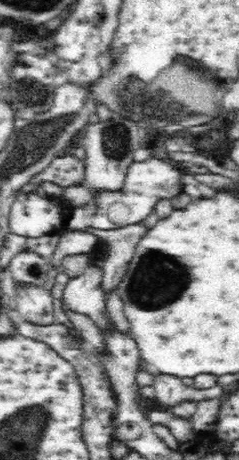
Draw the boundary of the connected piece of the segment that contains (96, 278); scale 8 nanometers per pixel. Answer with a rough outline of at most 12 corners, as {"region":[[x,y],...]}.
{"region":[[91,263],[62,291],[62,307],[88,315],[99,330],[107,292]]}

